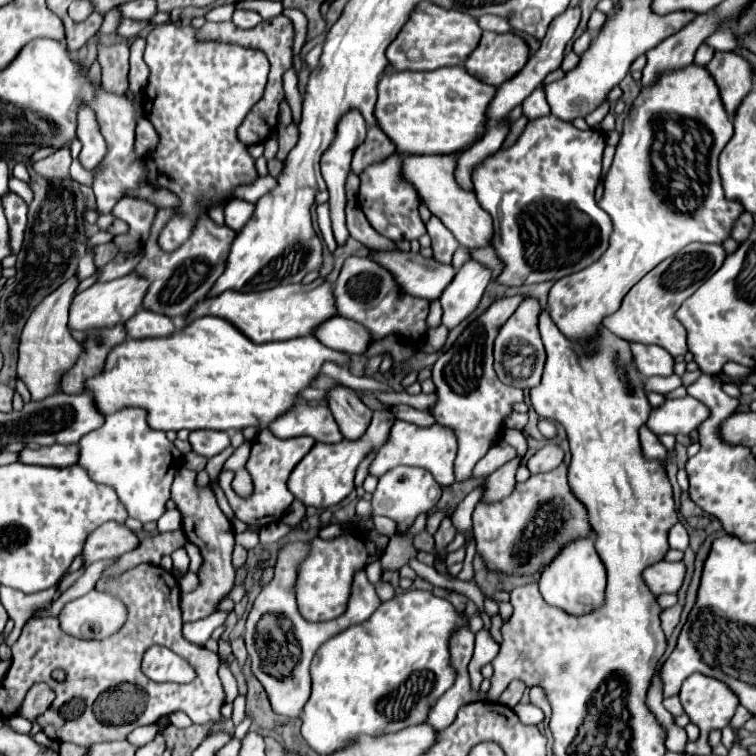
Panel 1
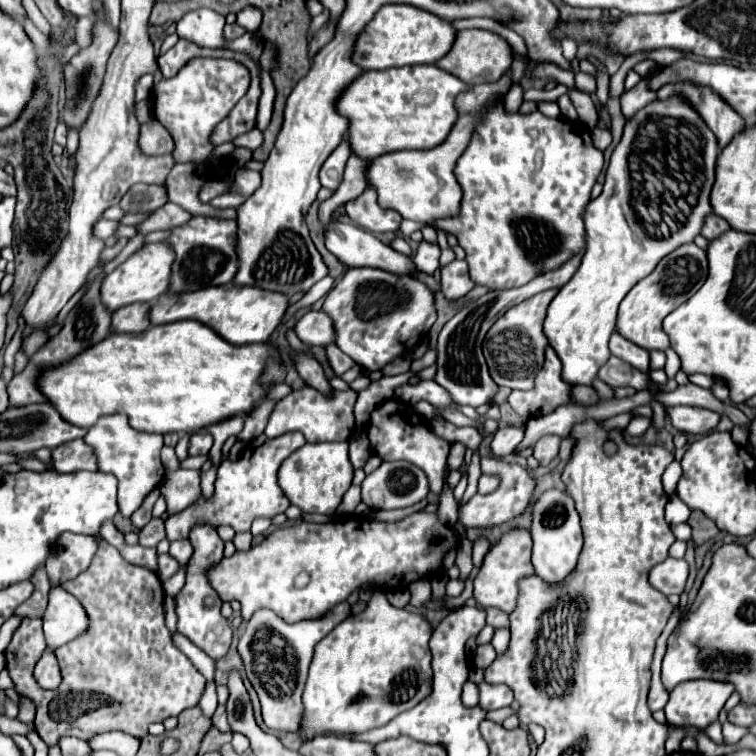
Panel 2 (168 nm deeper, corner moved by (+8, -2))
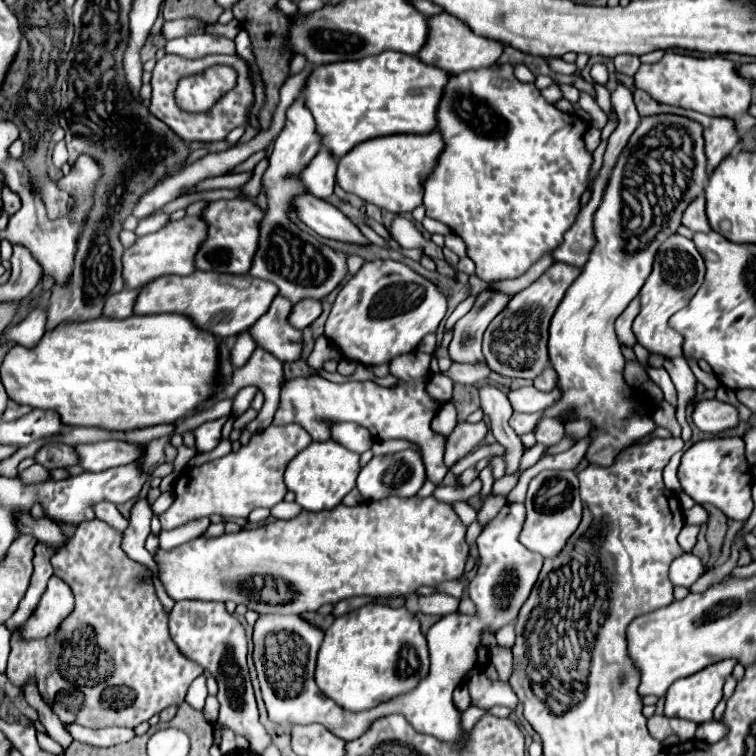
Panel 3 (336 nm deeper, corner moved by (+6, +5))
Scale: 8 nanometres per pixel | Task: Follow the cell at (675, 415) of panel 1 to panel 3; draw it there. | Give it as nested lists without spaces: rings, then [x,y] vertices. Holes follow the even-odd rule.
[[[706,399],[706,401],[696,403],[692,419],[700,431],[710,433],[710,435],[718,435],[726,429],[734,429],[740,421],[738,409],[718,399],[710,399],[710,401]]]

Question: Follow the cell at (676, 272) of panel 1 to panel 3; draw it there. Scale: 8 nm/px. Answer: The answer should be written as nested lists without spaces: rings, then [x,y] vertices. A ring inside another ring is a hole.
[[[670,235],[660,245],[656,259],[654,259],[654,269],[640,291],[642,311],[634,321],[634,335],[642,347],[646,347],[650,353],[660,353],[668,359],[684,357],[682,353],[684,337],[668,325],[668,319],[690,303],[690,299],[700,289],[702,281],[704,281],[704,261],[700,253],[696,251],[694,243],[686,237]]]

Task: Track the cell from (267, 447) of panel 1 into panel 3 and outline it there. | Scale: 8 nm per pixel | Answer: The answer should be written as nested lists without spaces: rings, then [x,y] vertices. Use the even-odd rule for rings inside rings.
[[[270,425],[268,429],[254,433],[250,441],[238,451],[230,451],[228,455],[204,465],[184,469],[174,483],[174,503],[166,513],[160,515],[162,529],[176,529],[192,519],[210,515],[222,515],[226,519],[246,519],[248,513],[256,507],[274,507],[286,495],[282,475],[288,463],[310,443],[312,439],[302,427]]]

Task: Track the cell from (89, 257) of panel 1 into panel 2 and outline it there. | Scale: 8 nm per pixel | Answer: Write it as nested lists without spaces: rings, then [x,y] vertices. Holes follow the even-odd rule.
[[[98,220],[98,224],[94,224],[94,236],[100,238],[100,240],[106,240],[108,236],[112,236],[118,228],[118,222],[112,222],[112,220]]]

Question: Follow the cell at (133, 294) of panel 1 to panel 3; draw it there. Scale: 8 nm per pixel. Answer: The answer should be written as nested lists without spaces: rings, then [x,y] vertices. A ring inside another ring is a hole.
[[[186,215],[184,219],[170,221],[168,225],[164,225],[160,231],[152,235],[138,237],[136,243],[130,249],[126,249],[122,257],[126,287],[140,289],[144,287],[144,283],[150,283],[160,275],[190,275],[196,269],[194,255],[200,249],[200,245],[206,241],[206,235],[208,235],[206,221],[200,215],[196,217]]]

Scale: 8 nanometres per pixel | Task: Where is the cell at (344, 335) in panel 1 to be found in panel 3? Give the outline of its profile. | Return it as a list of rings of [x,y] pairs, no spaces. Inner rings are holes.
[[[302,299],[296,305],[292,305],[292,311],[288,315],[288,323],[296,329],[304,329],[312,325],[312,321],[322,313],[322,303],[316,299]]]

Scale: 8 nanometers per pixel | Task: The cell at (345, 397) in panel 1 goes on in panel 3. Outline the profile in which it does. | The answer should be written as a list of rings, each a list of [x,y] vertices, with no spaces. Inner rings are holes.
[[[276,295],[270,309],[252,325],[250,335],[264,351],[280,361],[296,361],[302,351],[302,333],[288,323],[292,303]]]

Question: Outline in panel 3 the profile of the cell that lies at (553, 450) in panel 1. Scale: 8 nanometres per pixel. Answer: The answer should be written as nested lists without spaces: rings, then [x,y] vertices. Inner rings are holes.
[[[544,417],[536,427],[536,441],[544,443],[544,447],[556,445],[564,437],[564,423],[558,419]]]

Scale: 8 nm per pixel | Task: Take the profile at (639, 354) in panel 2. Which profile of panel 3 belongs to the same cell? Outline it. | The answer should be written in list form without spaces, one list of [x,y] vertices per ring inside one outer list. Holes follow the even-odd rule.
[[[634,297],[630,301],[630,305],[624,309],[624,313],[616,319],[616,335],[618,335],[622,345],[632,347],[636,343],[636,337],[634,337],[634,331],[632,331],[632,323],[634,323],[638,311],[640,311],[640,299]]]

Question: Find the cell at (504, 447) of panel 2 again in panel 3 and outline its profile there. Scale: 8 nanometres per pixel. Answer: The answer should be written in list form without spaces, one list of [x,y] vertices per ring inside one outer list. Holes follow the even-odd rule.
[[[538,411],[538,413],[512,413],[510,425],[518,435],[524,435],[524,433],[534,431],[540,417],[542,417],[542,411]]]

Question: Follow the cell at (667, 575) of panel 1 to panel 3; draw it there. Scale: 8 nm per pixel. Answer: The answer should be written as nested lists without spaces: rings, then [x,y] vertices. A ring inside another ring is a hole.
[[[684,553],[682,557],[678,557],[672,567],[670,567],[670,579],[674,585],[682,585],[686,589],[690,589],[694,585],[694,581],[698,577],[702,577],[706,571],[706,567],[700,563],[700,559],[692,553]]]

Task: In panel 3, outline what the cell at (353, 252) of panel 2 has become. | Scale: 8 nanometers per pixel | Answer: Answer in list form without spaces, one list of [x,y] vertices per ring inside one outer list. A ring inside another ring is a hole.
[[[302,193],[296,195],[292,201],[292,209],[298,219],[316,231],[320,237],[336,239],[336,241],[350,241],[350,243],[368,243],[366,237],[338,211],[324,199],[316,199],[314,195]]]

